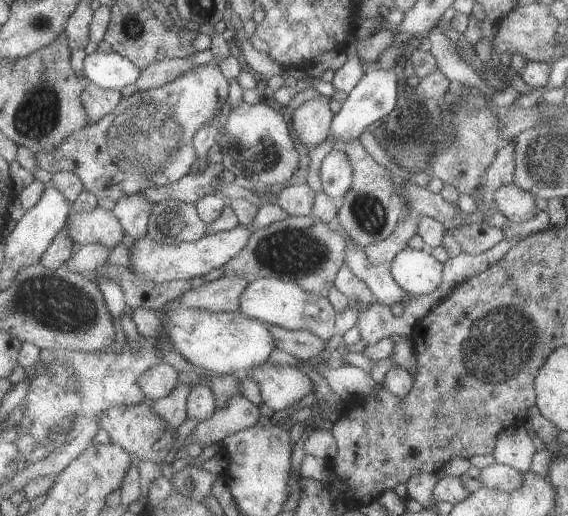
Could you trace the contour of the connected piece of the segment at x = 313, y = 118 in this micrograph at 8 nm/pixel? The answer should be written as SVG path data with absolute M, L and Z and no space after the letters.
M323 95L315 96L292 111L292 127L304 146L319 145L331 135L335 114L329 107L329 100Z

